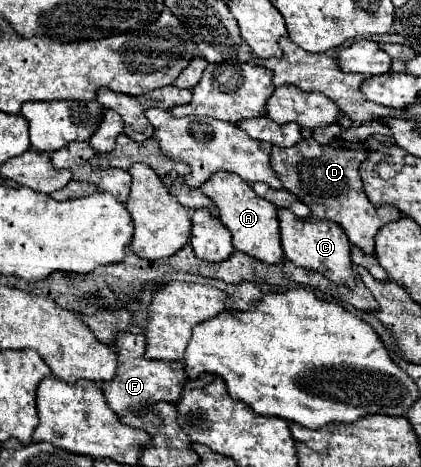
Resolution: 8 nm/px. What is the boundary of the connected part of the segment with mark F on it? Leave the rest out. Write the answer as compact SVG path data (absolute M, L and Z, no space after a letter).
M122 331L116 335L112 349L118 355L118 367L114 379L100 385L110 409L116 415L136 413L146 409L156 401L170 401L176 403L182 391L182 383L186 383L186 373L180 361L150 361L144 357L144 337L140 333Z

